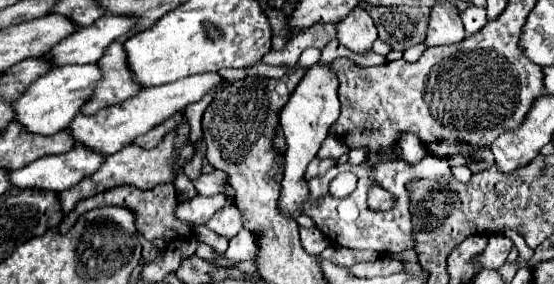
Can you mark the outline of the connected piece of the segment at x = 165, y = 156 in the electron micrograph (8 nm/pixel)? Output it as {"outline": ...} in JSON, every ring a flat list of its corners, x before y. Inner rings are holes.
{"outline":[[170,132,156,148,152,150,146,150,146,148,140,148,136,144,130,144,126,148,122,148,120,152,112,154,106,158,106,166,102,166,102,170,98,170,98,174,92,174,90,178,84,178,78,186,66,190,60,194,62,198,62,210,66,210,66,214,80,202,80,200,86,200,86,198,92,198,94,194,100,194,100,192,106,192,110,188,116,188,116,186,124,186,124,184,130,184,130,186,136,186,136,188,154,188,158,184,166,184,166,182,174,182,176,176,182,172,184,164,192,160,196,148,194,144,188,140,182,148,176,148,174,146,174,132]]}

